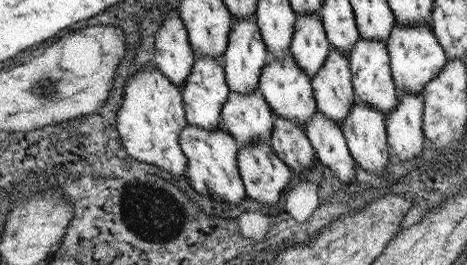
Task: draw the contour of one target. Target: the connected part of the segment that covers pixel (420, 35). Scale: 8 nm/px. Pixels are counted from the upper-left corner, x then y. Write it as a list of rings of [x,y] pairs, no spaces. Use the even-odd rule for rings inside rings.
[[[394,23],[394,29],[386,41],[386,51],[390,53],[390,71],[394,73],[398,95],[420,95],[448,63],[446,51],[438,45],[438,39],[434,39],[434,31],[430,31],[430,25],[400,27],[398,23]]]

